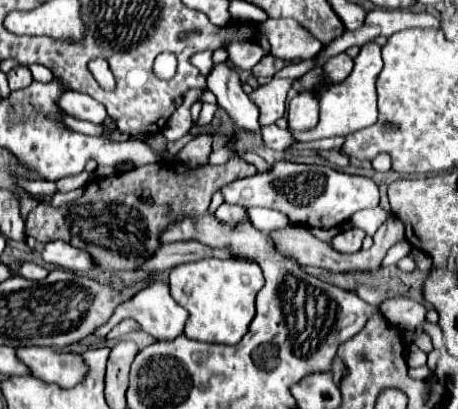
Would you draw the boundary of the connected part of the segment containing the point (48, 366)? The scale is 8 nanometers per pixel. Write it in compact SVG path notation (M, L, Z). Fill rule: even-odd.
M19 348L17 356L25 362L33 376L45 382L55 382L63 388L73 388L87 374L87 364L77 352L55 352L53 348Z

